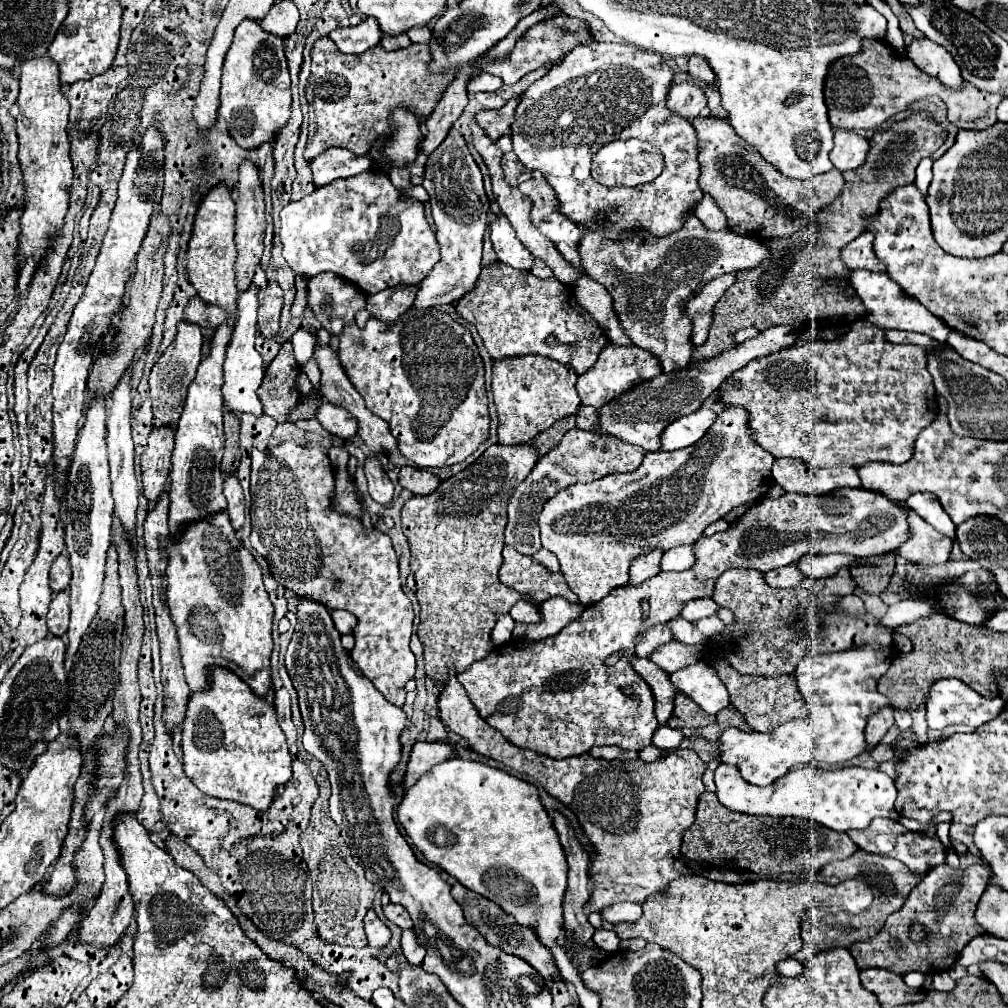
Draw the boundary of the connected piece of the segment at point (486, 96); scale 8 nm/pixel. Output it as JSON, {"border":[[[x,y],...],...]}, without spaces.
{"border":[[[478,92],[476,94],[476,100],[484,106],[484,108],[502,108],[504,106],[504,98],[500,98],[498,94],[494,92]]]}

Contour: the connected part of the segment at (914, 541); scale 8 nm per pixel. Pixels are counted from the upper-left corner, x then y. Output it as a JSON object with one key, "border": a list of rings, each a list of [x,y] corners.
{"border":[[[910,508],[908,522],[910,522],[910,540],[906,540],[894,554],[904,556],[914,564],[942,564],[948,560],[952,552],[952,540],[944,538],[938,530],[932,530],[924,518],[914,514]]]}

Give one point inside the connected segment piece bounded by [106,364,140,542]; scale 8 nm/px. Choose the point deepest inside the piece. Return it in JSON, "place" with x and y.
{"place":[120,448]}

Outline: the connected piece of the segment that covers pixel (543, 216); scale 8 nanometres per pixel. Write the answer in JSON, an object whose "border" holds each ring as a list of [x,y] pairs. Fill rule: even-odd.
{"border":[[[532,172],[532,180],[522,182],[518,188],[522,194],[526,194],[534,206],[532,206],[532,222],[534,226],[548,236],[556,250],[568,260],[574,262],[572,266],[578,266],[580,274],[584,274],[580,254],[578,254],[578,242],[580,236],[584,236],[584,228],[576,226],[556,210],[556,194],[552,194],[552,188],[544,180],[542,172]]]}

